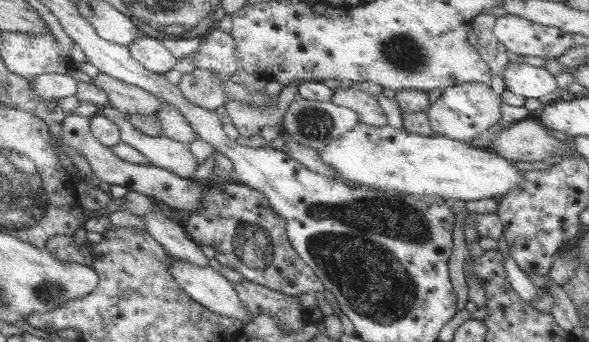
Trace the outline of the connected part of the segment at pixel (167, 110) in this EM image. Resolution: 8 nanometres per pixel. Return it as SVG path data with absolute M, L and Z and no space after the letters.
M168 102L162 103L160 110L156 113L156 117L160 121L163 136L186 146L197 140L194 137L194 131L190 127L188 120L182 116L182 113L178 109L168 104Z

